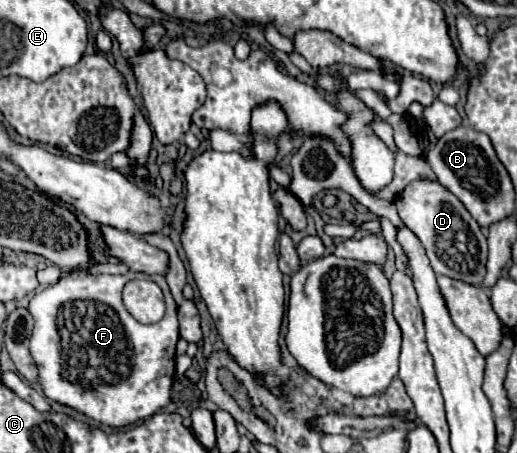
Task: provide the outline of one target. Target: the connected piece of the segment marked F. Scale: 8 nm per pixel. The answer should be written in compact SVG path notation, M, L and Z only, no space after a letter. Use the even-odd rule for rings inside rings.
M129 271L125 275L61 277L55 285L41 289L31 297L29 313L35 321L31 335L31 357L39 367L39 383L49 399L73 407L87 417L111 427L125 427L129 423L135 423L137 419L147 419L169 405L171 385L175 377L175 343L179 339L179 325L177 305L163 275L147 277L145 273ZM131 279L149 279L163 289L167 313L159 323L141 325L125 309L121 293L125 283Z

